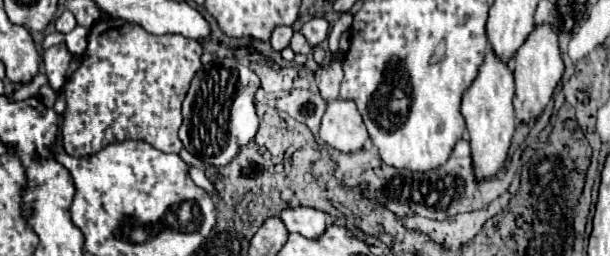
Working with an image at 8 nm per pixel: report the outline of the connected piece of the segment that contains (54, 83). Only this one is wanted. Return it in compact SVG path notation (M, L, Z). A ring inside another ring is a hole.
M58 43L58 45L50 47L50 49L46 49L42 63L44 63L44 73L48 75L50 87L54 91L58 91L64 85L70 59L72 59L72 53L66 49L64 43Z

